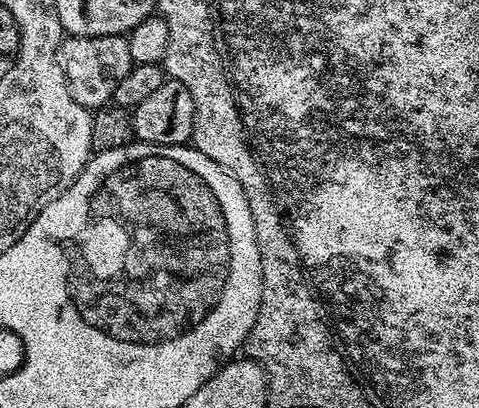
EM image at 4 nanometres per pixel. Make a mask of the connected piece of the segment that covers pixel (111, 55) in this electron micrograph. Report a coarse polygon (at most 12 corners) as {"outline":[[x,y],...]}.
{"outline":[[70,35],[71,97],[100,109],[135,66],[128,38]]}

